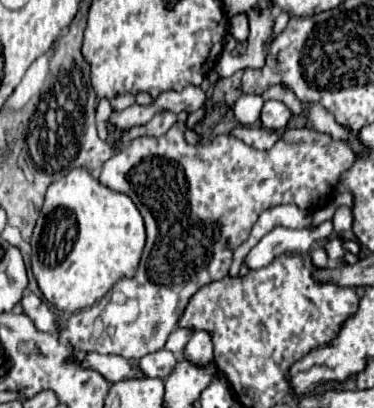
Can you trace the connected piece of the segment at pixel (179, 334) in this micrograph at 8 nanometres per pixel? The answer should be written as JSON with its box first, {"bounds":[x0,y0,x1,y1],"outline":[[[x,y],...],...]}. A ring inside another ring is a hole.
{"bounds":[165,326,191,360],"outline":[[[177,326],[177,328],[171,332],[165,348],[171,350],[171,352],[181,360],[181,358],[183,358],[183,348],[185,348],[185,344],[189,342],[189,338],[191,338],[191,330]]]}

